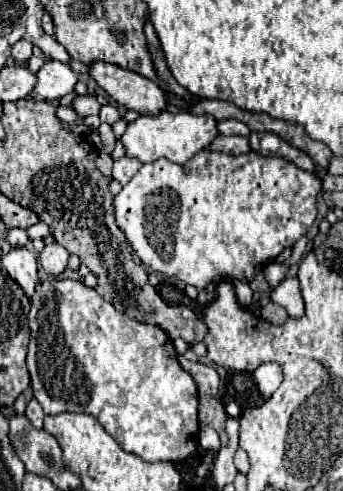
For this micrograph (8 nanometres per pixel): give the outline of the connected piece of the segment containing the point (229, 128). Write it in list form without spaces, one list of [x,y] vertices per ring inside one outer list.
[[[227,119],[227,121],[219,121],[217,123],[217,131],[221,135],[243,135],[243,137],[249,137],[249,127],[237,119]]]

